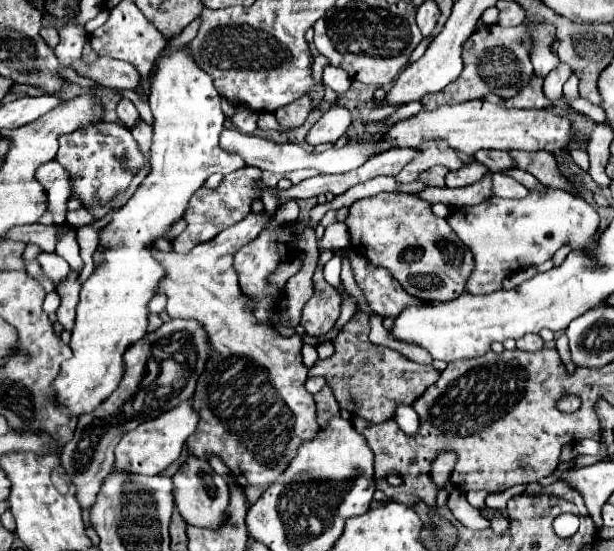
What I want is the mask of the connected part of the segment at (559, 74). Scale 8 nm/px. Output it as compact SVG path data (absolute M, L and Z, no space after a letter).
M561 63L553 73L549 73L545 77L543 93L549 101L555 101L555 99L563 97L563 83L569 79L569 75L571 75L571 69L565 63Z

